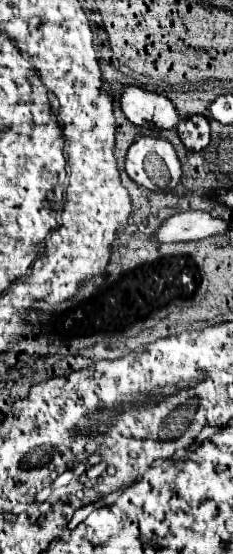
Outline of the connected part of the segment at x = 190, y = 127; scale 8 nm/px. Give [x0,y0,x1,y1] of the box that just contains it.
[177,116,211,152]

